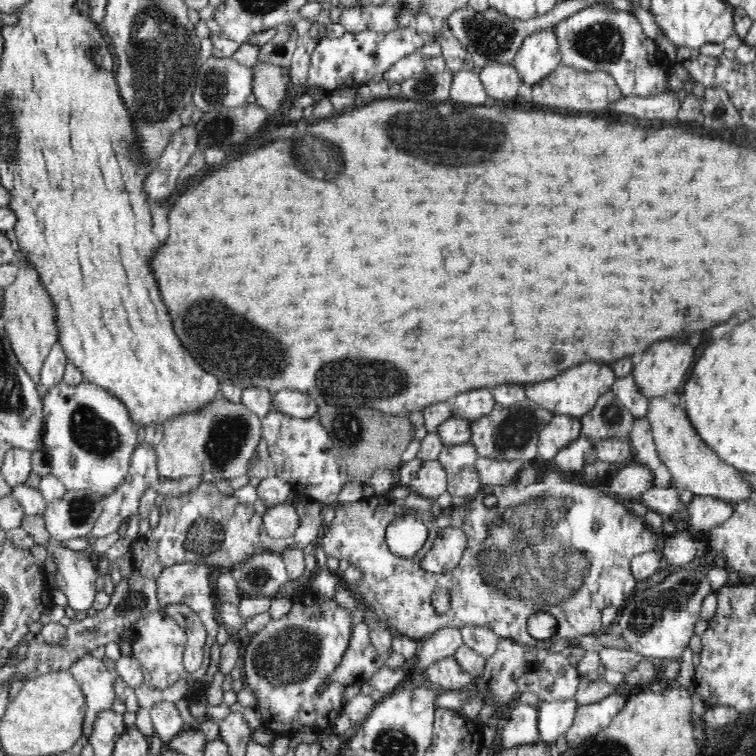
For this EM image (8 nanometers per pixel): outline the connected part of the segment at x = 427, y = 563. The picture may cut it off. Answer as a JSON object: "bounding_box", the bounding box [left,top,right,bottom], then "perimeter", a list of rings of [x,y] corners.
{"bounding_box":[421,526,467,573],"perimeter":[[[447,526],[433,542],[432,548],[421,560],[428,572],[449,573],[460,562],[467,547],[467,536],[460,527]]]}

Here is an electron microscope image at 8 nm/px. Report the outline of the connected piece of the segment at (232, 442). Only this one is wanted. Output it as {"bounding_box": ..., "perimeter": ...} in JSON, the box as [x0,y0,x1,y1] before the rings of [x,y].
{"bounding_box":[157,396,261,481],"perimeter":[[[218,396],[207,402],[200,409],[190,413],[180,413],[164,425],[163,437],[157,446],[158,467],[160,475],[179,481],[190,476],[204,475],[211,472],[219,478],[238,478],[249,474],[251,456],[255,453],[261,438],[261,417],[248,410],[241,402],[234,403]]]}

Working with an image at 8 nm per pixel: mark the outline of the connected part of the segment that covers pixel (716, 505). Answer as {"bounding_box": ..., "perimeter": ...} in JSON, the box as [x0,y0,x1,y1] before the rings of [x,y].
{"bounding_box":[686,495,734,531],"perimeter":[[[696,495],[686,505],[690,514],[690,524],[696,530],[708,531],[710,528],[728,520],[734,512],[734,506],[718,499]]]}

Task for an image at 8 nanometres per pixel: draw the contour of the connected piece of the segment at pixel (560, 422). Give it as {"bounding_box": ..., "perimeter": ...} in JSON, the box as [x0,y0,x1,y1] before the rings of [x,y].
{"bounding_box":[537,415,582,460],"perimeter":[[[552,415],[546,428],[542,429],[537,447],[540,456],[546,460],[554,459],[562,447],[582,436],[580,419],[568,415]]]}

